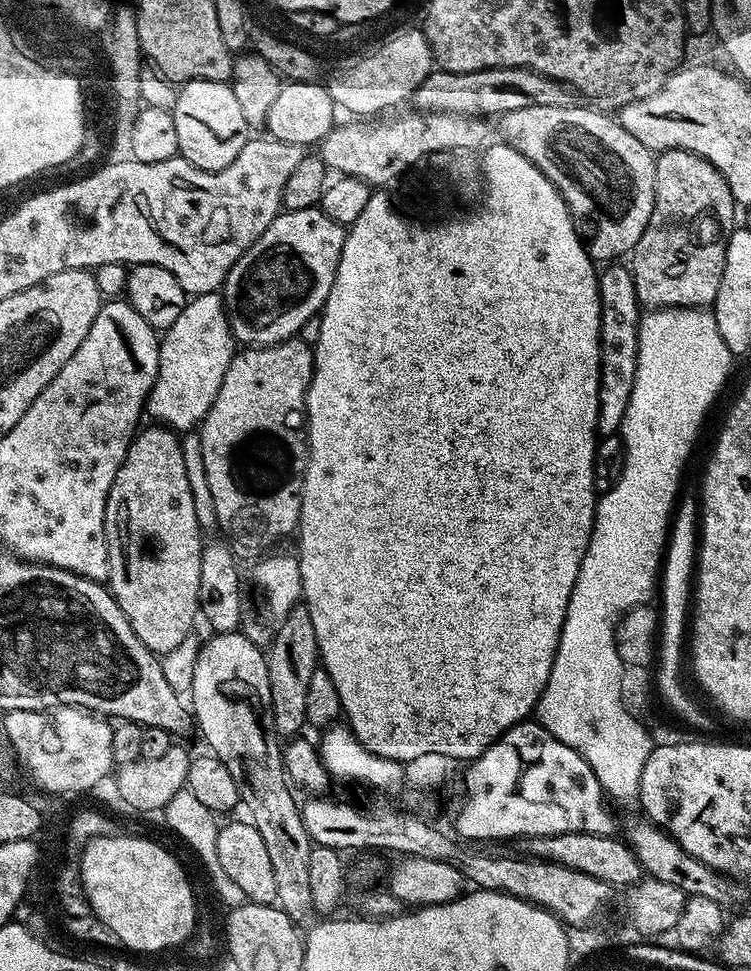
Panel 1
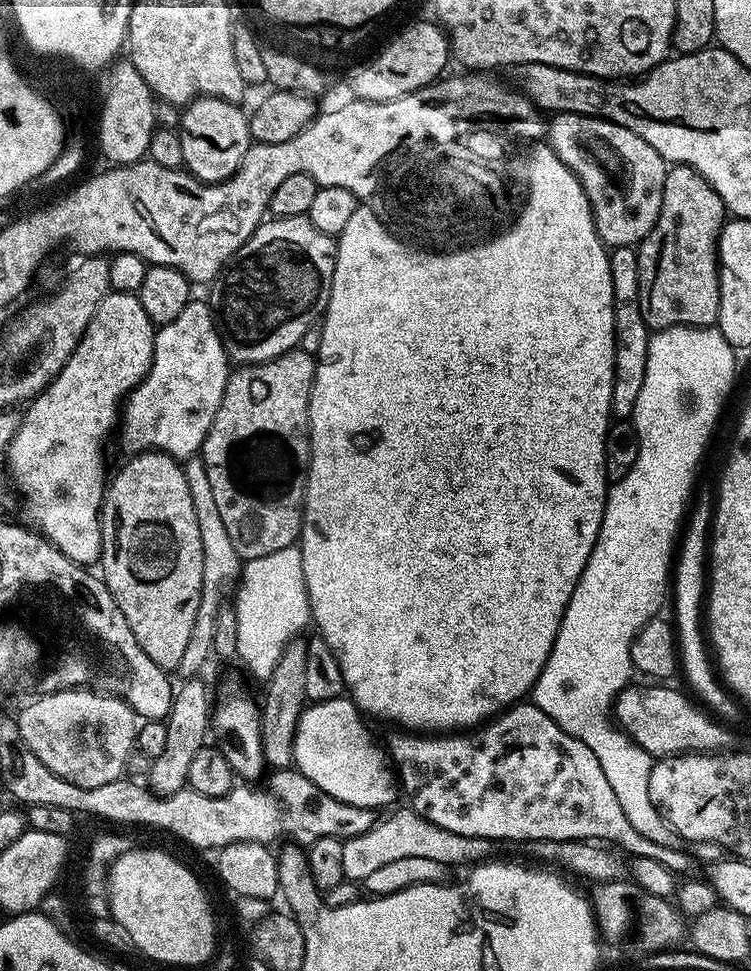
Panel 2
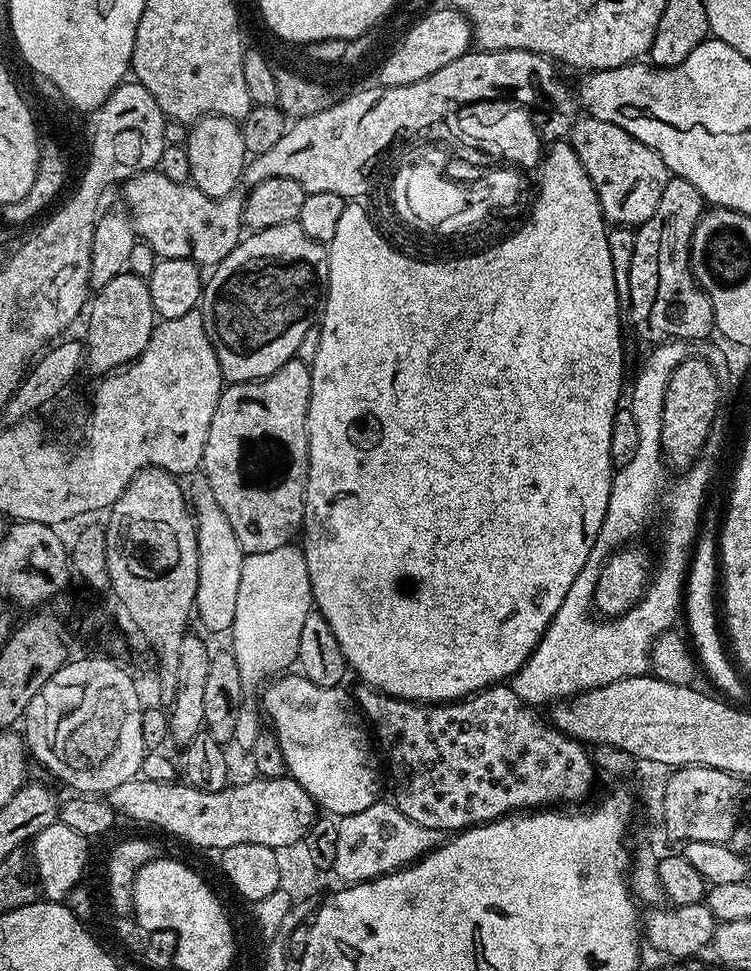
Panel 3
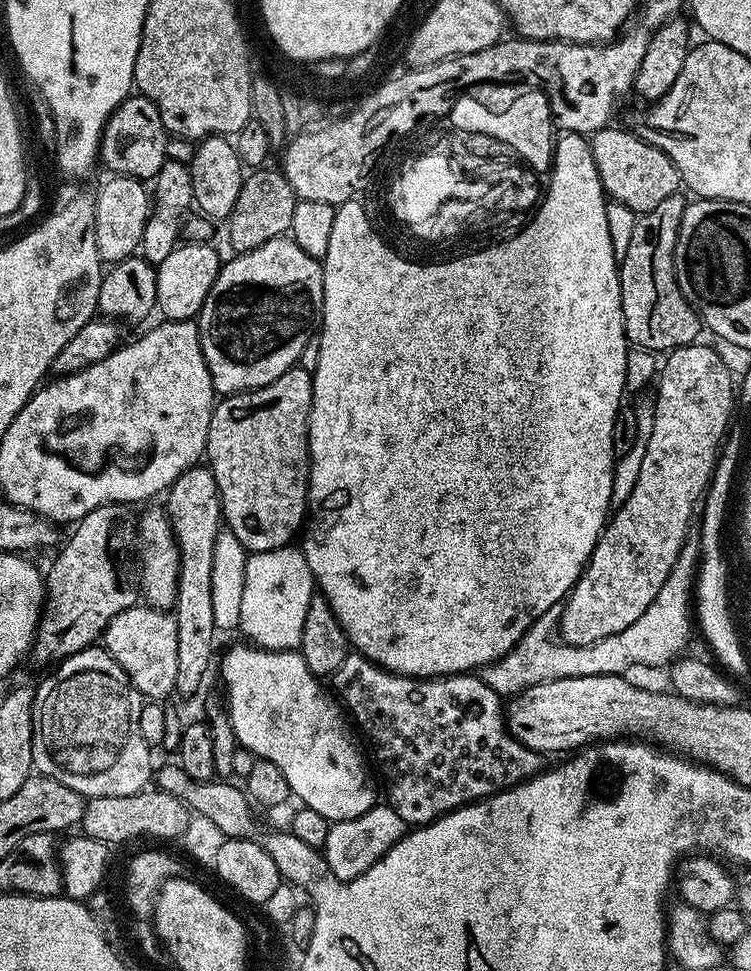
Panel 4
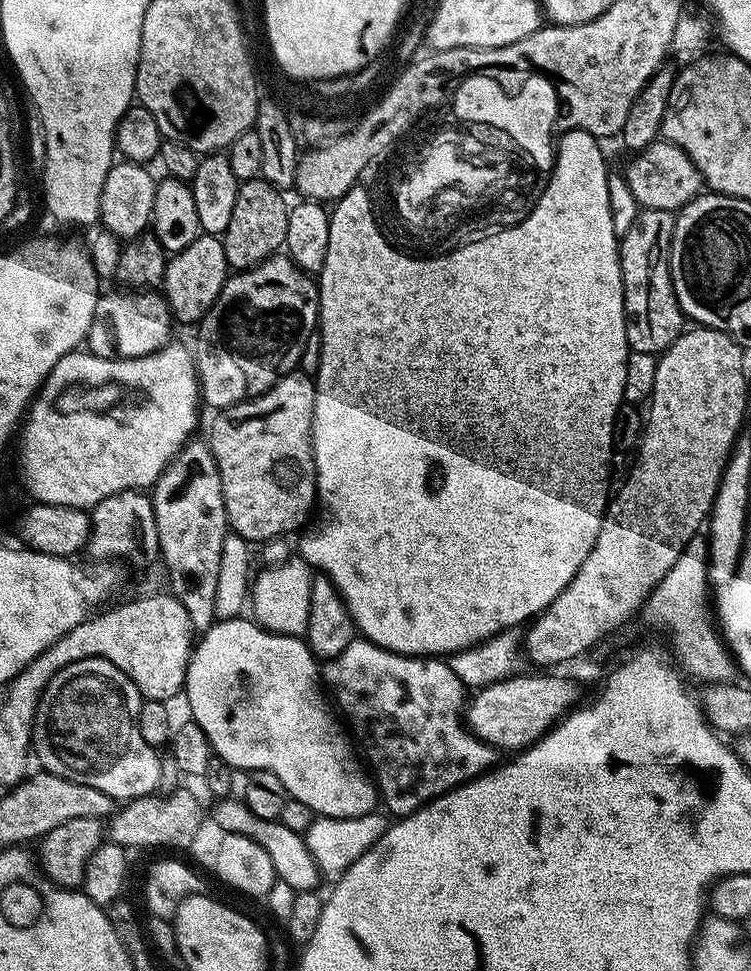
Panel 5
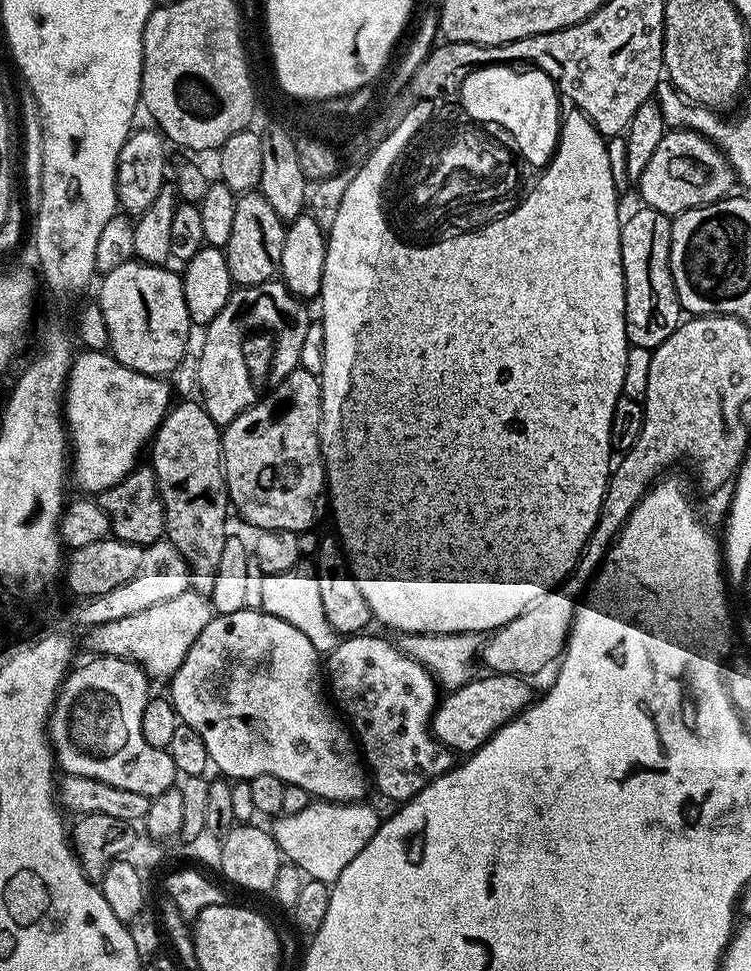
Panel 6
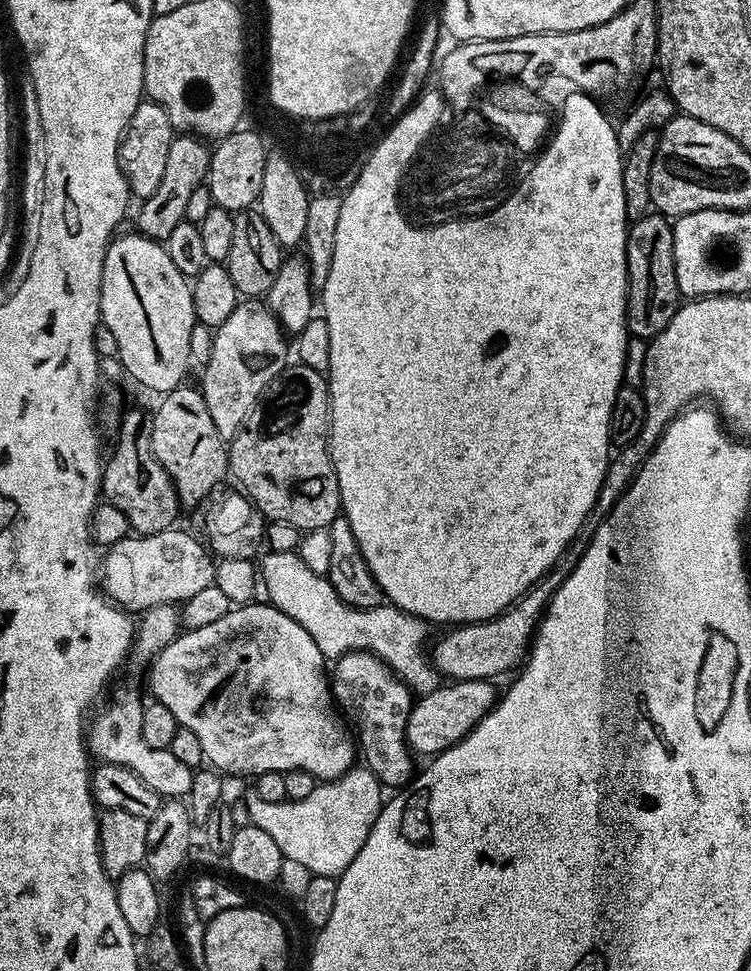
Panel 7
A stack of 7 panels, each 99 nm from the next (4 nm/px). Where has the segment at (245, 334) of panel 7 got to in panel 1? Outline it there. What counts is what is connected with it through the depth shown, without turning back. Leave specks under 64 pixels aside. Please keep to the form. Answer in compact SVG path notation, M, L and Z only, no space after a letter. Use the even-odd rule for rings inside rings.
M318 206L307 208L306 210L294 210L293 212L281 211L280 215L274 218L274 222L270 222L270 226L266 226L264 233L240 255L238 262L234 262L234 266L229 270L224 279L222 285L224 313L228 315L228 325L232 331L233 341L240 346L267 346L270 344L281 344L284 340L291 340L299 334L302 330L302 325L306 323L306 318L317 315L323 309L326 298L330 294L330 286L334 286L334 278L338 274L338 262L342 258L342 246L344 245L345 235L345 225L334 222L334 218L330 218Z

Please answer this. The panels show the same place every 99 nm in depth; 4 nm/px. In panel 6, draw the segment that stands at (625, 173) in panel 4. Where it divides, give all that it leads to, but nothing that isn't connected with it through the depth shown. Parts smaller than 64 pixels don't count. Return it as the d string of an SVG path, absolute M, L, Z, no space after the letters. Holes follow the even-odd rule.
M691 130L665 131L658 150L650 158L646 170L642 170L638 187L640 196L647 207L658 210L670 218L691 208L701 208L703 204L713 204L733 191L734 173L728 158L712 143Z

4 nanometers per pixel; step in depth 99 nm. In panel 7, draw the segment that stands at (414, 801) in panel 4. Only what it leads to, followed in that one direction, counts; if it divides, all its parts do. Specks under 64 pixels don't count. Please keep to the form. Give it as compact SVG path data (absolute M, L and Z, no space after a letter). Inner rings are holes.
M348 652L335 657L333 664L336 665L330 668L332 698L354 733L363 763L379 778L385 789L403 788L414 775L414 753L408 747L406 734L414 694L392 673L386 662L369 652Z

